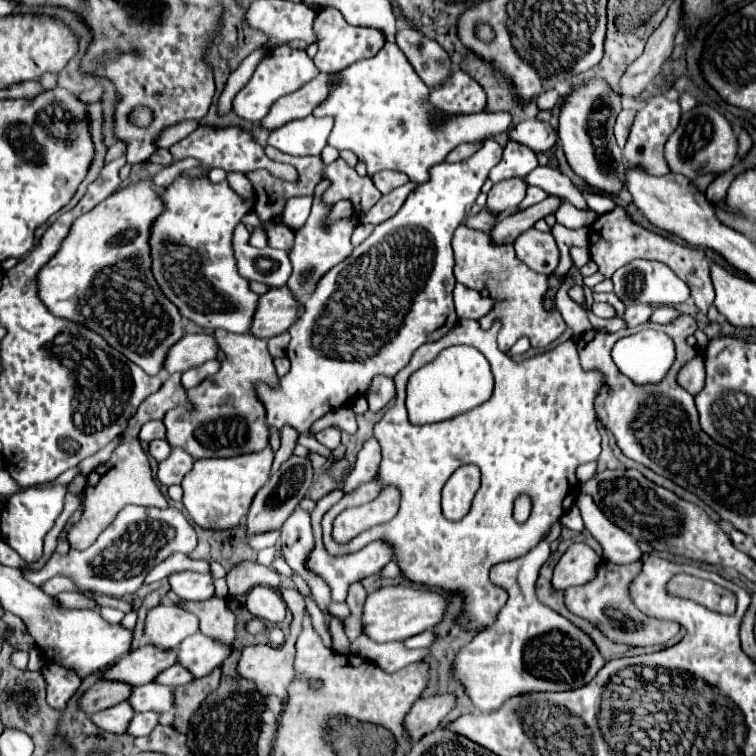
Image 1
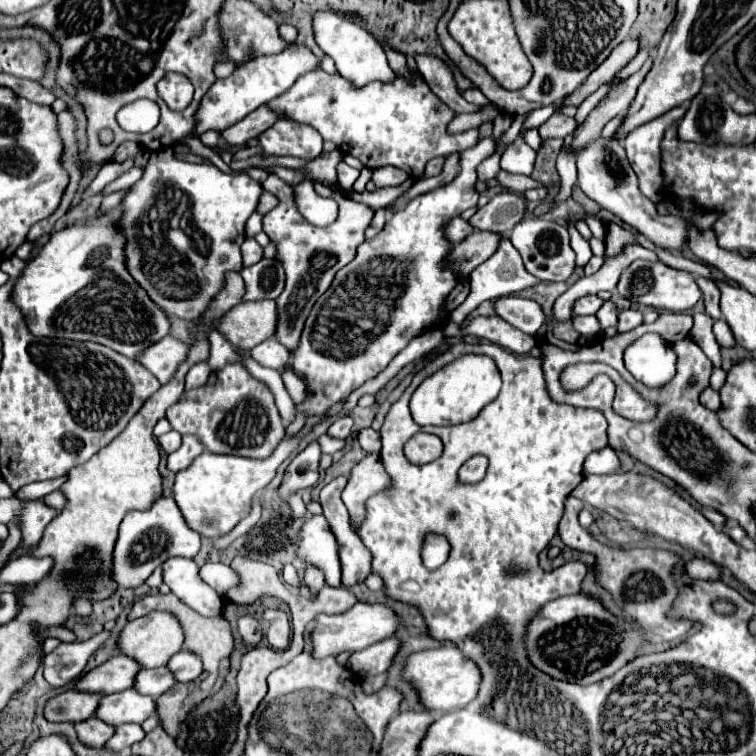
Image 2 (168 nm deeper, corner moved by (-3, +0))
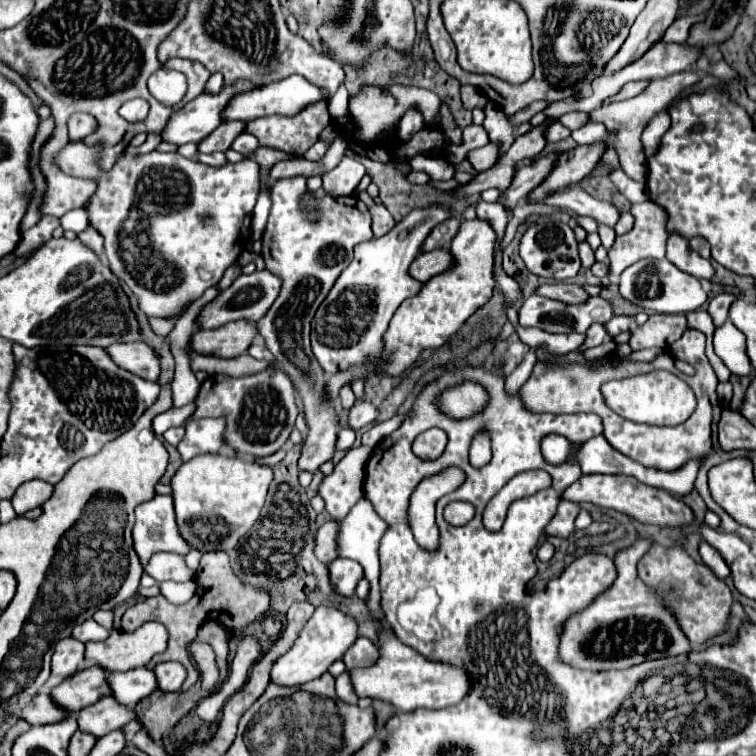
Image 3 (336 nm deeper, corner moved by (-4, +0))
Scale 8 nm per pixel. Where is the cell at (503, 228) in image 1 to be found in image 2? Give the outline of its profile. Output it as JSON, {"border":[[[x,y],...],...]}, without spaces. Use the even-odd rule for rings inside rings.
{"border":[[[474,231],[474,235],[468,235],[462,243],[456,245],[454,259],[450,259],[450,265],[456,269],[460,277],[466,277],[476,269],[480,263],[484,263],[490,255],[496,253],[498,245],[502,241],[500,233],[488,233],[488,231]]]}

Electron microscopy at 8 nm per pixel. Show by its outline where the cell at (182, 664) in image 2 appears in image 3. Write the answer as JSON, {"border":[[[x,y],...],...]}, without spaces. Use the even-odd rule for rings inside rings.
{"border":[[[169,661],[169,663],[159,663],[155,667],[155,677],[157,677],[157,683],[159,683],[161,691],[173,693],[173,691],[179,691],[179,687],[183,685],[183,681],[187,677],[187,671],[181,663]]]}

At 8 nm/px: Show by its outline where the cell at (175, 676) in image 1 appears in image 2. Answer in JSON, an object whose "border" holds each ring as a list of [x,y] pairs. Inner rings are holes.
{"border":[[[158,667],[158,669],[142,669],[136,677],[136,689],[144,695],[152,695],[152,697],[160,697],[166,691],[170,691],[176,685],[174,675],[170,675],[168,667]]]}

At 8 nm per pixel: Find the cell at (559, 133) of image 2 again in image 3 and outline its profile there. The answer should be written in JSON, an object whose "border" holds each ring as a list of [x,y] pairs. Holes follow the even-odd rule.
{"border":[[[689,69],[689,71],[679,71],[675,75],[669,75],[667,79],[653,79],[649,83],[649,87],[631,99],[619,101],[619,103],[609,103],[603,105],[601,109],[591,111],[591,121],[601,121],[605,123],[605,127],[609,129],[611,135],[615,135],[615,149],[621,161],[621,169],[627,173],[627,177],[631,177],[637,183],[643,183],[647,179],[647,163],[645,163],[645,153],[643,153],[643,145],[641,145],[641,133],[645,129],[645,125],[651,121],[653,115],[657,115],[659,111],[663,111],[667,105],[673,103],[673,99],[687,87],[699,83],[699,75],[697,71]]]}

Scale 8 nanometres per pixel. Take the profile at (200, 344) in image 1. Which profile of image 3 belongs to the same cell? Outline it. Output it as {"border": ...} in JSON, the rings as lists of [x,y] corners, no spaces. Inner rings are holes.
{"border":[[[135,341],[135,343],[115,343],[111,347],[105,349],[107,355],[111,355],[111,359],[131,371],[133,375],[139,375],[141,379],[147,381],[157,381],[159,379],[159,359],[157,353],[145,345],[143,341]]]}

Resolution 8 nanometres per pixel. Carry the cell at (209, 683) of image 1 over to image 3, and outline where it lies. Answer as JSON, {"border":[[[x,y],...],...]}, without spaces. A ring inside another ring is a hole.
{"border":[[[155,691],[153,695],[149,695],[147,699],[137,703],[135,713],[137,713],[137,721],[147,729],[149,737],[153,741],[161,741],[163,735],[167,735],[175,727],[175,723],[181,717],[185,717],[195,705],[197,705],[197,697],[189,697],[189,693],[163,693],[163,691]]]}

